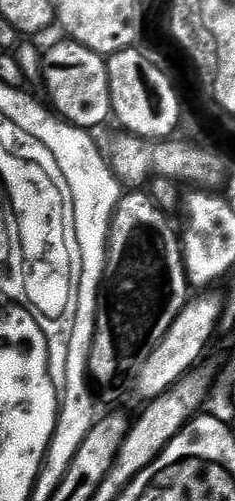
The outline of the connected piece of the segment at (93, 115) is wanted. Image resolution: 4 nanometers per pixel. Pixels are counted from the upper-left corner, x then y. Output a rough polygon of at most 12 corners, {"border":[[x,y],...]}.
{"border":[[61,40],[42,58],[49,105],[73,126],[112,114],[106,58]]}

